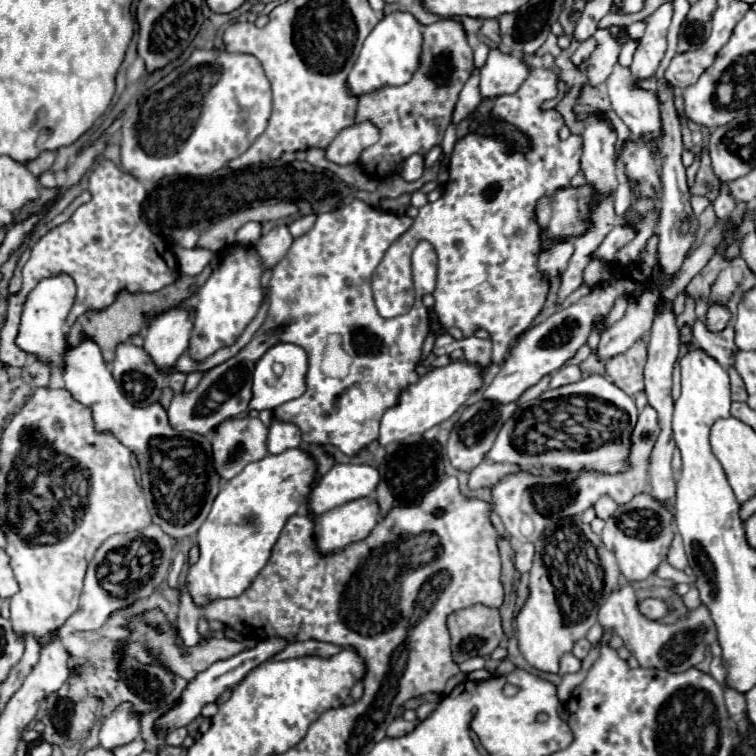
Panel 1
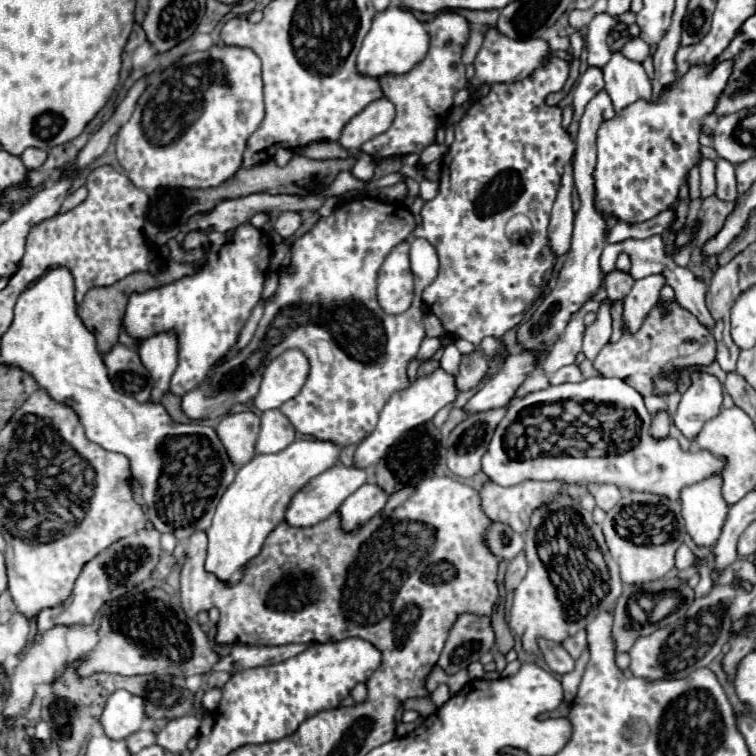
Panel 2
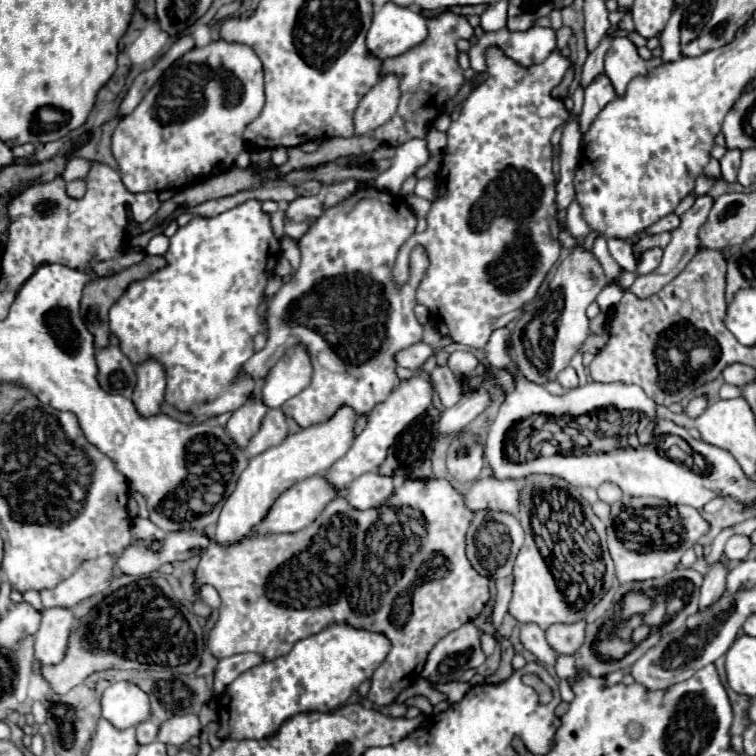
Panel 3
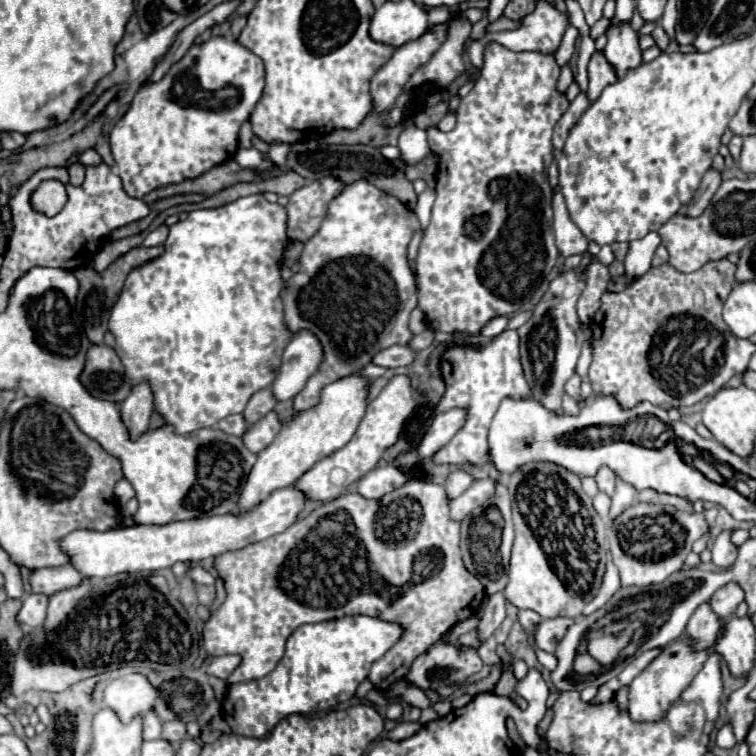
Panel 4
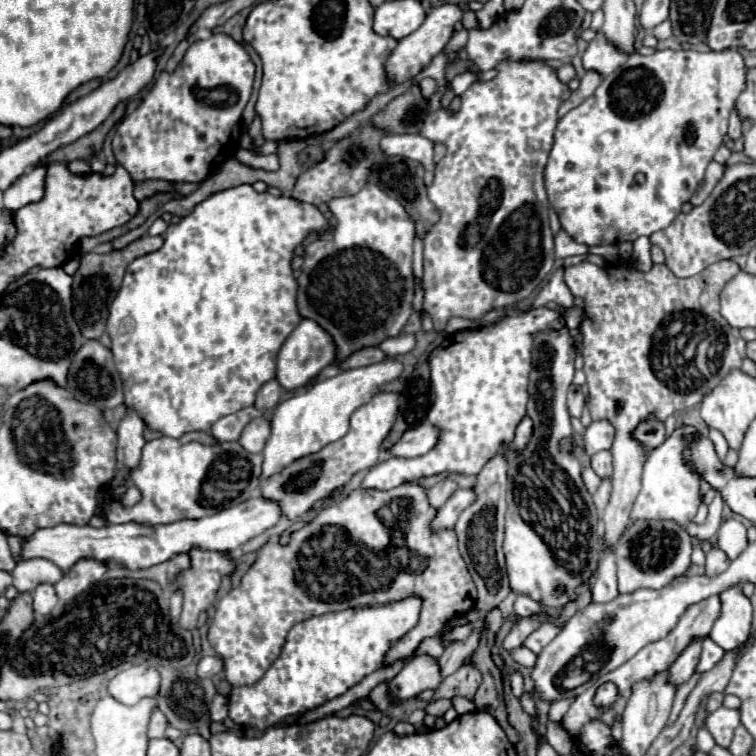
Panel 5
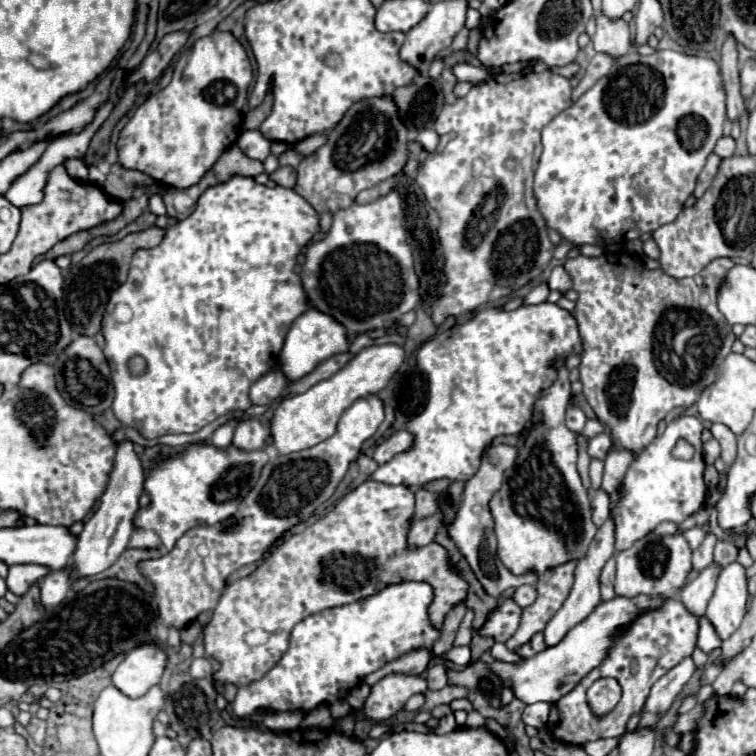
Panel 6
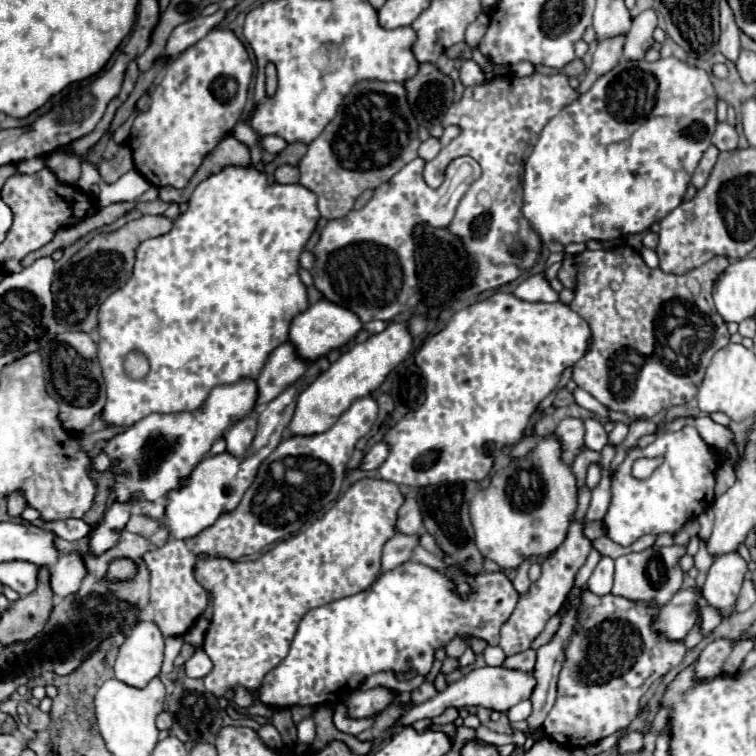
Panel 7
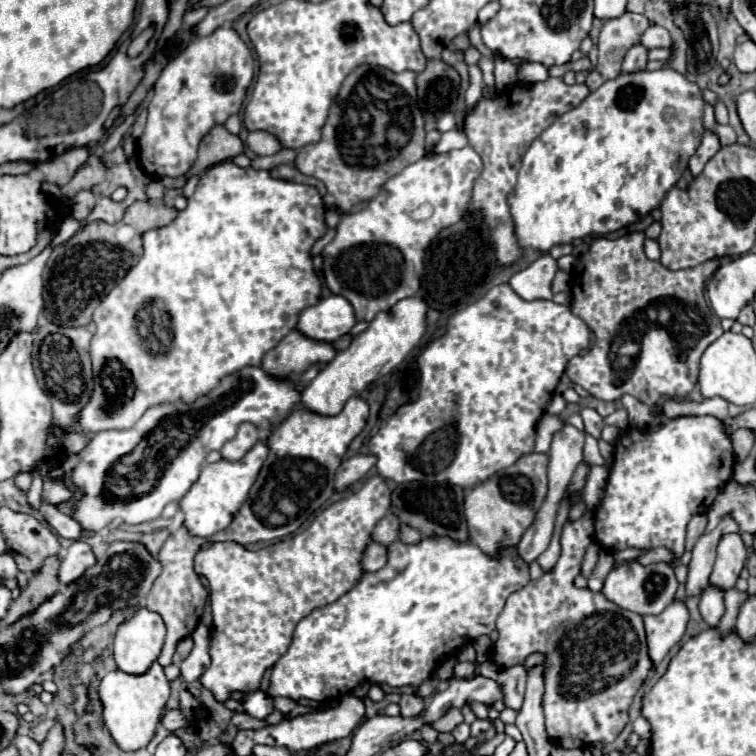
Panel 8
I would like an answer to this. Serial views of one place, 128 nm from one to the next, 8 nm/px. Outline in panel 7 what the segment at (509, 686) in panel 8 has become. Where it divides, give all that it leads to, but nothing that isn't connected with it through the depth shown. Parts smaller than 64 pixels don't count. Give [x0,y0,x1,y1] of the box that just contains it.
[502,650,536,672]

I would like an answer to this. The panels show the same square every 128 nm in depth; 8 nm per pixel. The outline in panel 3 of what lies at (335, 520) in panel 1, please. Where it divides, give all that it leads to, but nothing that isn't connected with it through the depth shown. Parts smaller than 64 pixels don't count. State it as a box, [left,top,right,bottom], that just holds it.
[346,472,394,510]

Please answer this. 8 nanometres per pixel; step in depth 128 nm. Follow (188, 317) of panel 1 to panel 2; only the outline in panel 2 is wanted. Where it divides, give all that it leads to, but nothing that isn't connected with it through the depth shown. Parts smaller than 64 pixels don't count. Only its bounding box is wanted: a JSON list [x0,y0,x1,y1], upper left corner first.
[138,332,178,402]

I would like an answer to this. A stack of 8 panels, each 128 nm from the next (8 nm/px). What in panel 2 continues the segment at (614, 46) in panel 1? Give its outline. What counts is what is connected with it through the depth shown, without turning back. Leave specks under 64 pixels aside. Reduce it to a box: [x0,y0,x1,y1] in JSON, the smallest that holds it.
[586,12,618,68]

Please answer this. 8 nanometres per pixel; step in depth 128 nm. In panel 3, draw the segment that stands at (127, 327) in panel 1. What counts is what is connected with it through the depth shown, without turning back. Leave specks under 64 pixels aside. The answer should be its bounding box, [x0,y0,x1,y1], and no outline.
[80,254,166,350]

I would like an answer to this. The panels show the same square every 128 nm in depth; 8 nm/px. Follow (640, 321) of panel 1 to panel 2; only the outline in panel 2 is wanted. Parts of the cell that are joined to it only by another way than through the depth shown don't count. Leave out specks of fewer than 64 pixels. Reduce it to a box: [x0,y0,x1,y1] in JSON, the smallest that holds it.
[624,274,666,332]

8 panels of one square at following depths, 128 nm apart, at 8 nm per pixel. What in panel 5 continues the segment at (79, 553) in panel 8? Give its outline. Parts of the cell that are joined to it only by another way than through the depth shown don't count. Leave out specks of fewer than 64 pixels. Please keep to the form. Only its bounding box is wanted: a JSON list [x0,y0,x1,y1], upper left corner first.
[32,584,58,616]

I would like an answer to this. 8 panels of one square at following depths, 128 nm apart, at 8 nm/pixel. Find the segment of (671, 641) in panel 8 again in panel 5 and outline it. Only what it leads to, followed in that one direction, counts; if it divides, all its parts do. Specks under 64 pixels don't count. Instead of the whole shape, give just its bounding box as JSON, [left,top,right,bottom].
[704,546,730,576]

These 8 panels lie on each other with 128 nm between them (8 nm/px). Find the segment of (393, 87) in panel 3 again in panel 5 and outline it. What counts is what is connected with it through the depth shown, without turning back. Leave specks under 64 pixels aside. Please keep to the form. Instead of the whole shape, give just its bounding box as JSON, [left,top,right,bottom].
[386,4,462,84]

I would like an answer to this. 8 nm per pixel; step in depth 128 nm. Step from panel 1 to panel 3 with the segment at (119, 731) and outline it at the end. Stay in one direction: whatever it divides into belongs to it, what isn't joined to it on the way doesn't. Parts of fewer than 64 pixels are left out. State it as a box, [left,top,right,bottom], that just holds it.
[102,682,150,730]

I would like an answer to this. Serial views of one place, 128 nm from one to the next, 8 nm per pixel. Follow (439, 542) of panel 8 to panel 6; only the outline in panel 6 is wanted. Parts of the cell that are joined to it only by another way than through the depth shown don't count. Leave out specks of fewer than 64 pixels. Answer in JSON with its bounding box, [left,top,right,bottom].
[232,580,522,718]

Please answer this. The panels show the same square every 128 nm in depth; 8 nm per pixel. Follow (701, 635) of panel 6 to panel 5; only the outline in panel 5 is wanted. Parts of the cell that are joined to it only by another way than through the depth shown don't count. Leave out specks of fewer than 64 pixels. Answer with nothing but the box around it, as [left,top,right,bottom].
[696,636,724,672]

